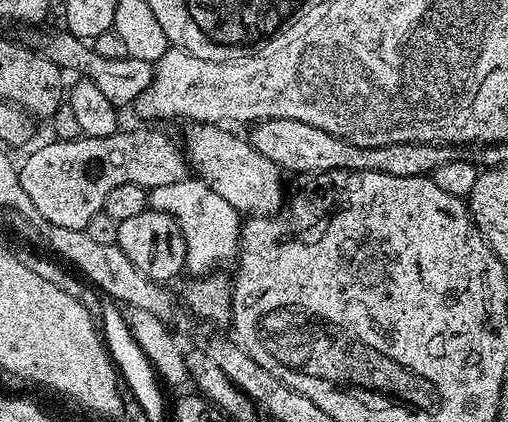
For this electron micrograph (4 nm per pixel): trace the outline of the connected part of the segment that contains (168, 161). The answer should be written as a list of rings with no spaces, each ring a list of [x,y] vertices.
[[[140,128],[137,132],[118,130],[106,138],[94,138],[83,135],[78,140],[62,141],[53,139],[52,144],[44,144],[36,148],[19,165],[20,185],[26,190],[30,202],[54,226],[66,226],[66,230],[83,230],[86,222],[94,218],[94,214],[104,211],[104,204],[108,200],[110,190],[114,186],[133,184],[142,186],[146,190],[158,186],[167,186],[170,183],[182,182],[189,175],[190,165],[185,153],[176,149],[176,144],[164,132],[147,132]]]

